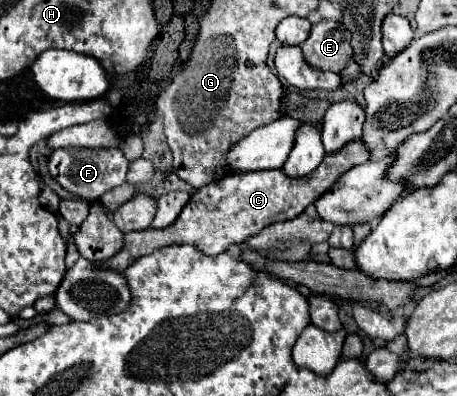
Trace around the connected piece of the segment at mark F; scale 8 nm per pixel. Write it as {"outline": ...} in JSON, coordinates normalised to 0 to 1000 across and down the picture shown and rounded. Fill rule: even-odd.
{"outline":[[[127,374],[114,384],[105,424],[114,449],[162,495],[214,505],[228,485],[263,470],[276,455],[280,404],[263,374]]]}

